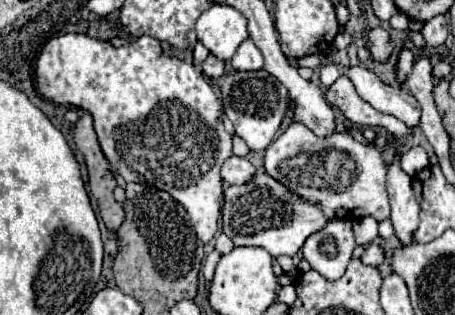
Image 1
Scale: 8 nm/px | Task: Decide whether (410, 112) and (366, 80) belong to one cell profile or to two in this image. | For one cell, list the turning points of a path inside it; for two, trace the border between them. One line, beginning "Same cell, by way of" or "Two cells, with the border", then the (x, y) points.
Same cell, by way of (392, 106)

